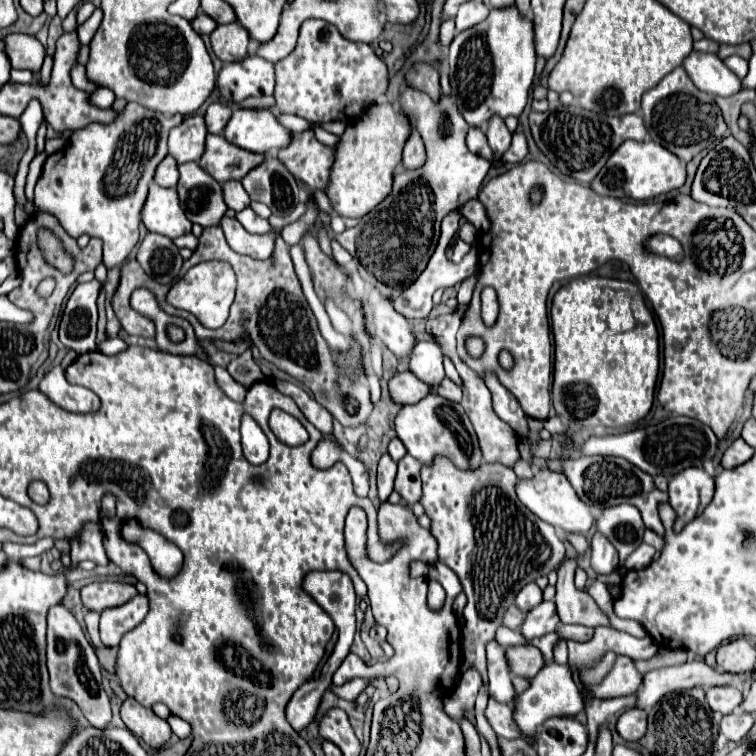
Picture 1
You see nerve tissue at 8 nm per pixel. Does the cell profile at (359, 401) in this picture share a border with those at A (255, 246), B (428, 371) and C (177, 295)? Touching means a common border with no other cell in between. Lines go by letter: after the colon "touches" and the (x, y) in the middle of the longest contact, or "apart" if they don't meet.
A: touches (244, 253)
B: apart
C: touches (234, 291)

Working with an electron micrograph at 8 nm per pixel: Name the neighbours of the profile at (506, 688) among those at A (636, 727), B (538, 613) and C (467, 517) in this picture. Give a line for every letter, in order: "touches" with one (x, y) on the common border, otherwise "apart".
A: apart
B: apart
C: touches (486, 661)

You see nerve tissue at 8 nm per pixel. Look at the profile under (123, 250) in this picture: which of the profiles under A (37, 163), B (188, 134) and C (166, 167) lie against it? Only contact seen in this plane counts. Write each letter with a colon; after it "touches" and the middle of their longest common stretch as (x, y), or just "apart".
A: touches (39, 178)
B: touches (169, 132)
C: touches (158, 165)

